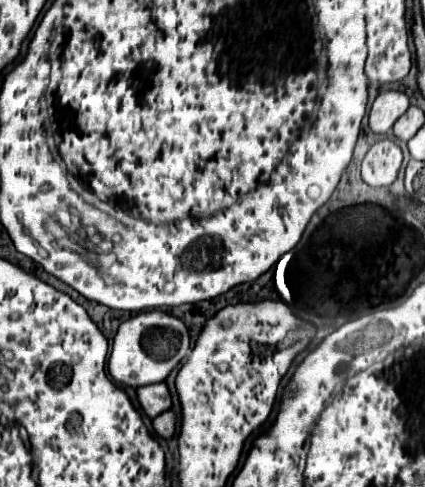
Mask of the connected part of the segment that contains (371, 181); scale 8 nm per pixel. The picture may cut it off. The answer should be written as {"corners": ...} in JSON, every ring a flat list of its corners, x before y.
{"corners":[[382,139,374,143,366,157,362,159,362,179,372,187,392,185,398,177,400,165,402,165,400,147,390,139]]}

